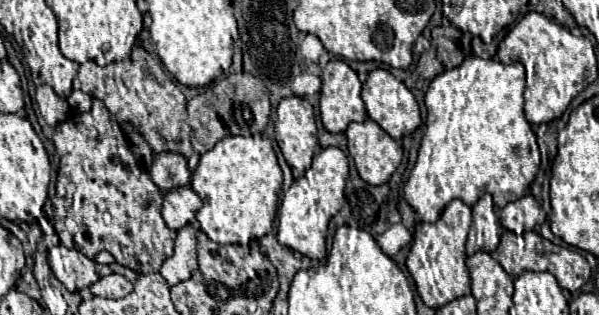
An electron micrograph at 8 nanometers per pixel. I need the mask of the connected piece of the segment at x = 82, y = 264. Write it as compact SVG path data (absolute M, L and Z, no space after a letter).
M58 244L48 251L48 264L55 277L64 283L64 287L68 291L76 291L76 289L88 287L90 283L96 283L102 275L110 273L110 269L112 269L112 273L126 275L130 281L136 281L140 275L132 269L124 269L118 263L114 263L112 267L100 265L94 259L86 257L80 249L76 249L76 247L68 249L62 244Z

